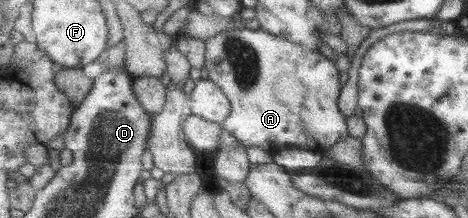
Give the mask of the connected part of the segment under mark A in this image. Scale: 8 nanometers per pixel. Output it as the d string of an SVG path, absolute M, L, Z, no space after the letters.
M251 24L220 32L206 41L205 67L208 78L218 84L232 102L232 113L223 127L245 147L257 146L275 154L280 148L294 146L323 154L337 141L350 135L348 117L338 103L343 86L340 70L323 53L307 50L302 44L295 44Z

